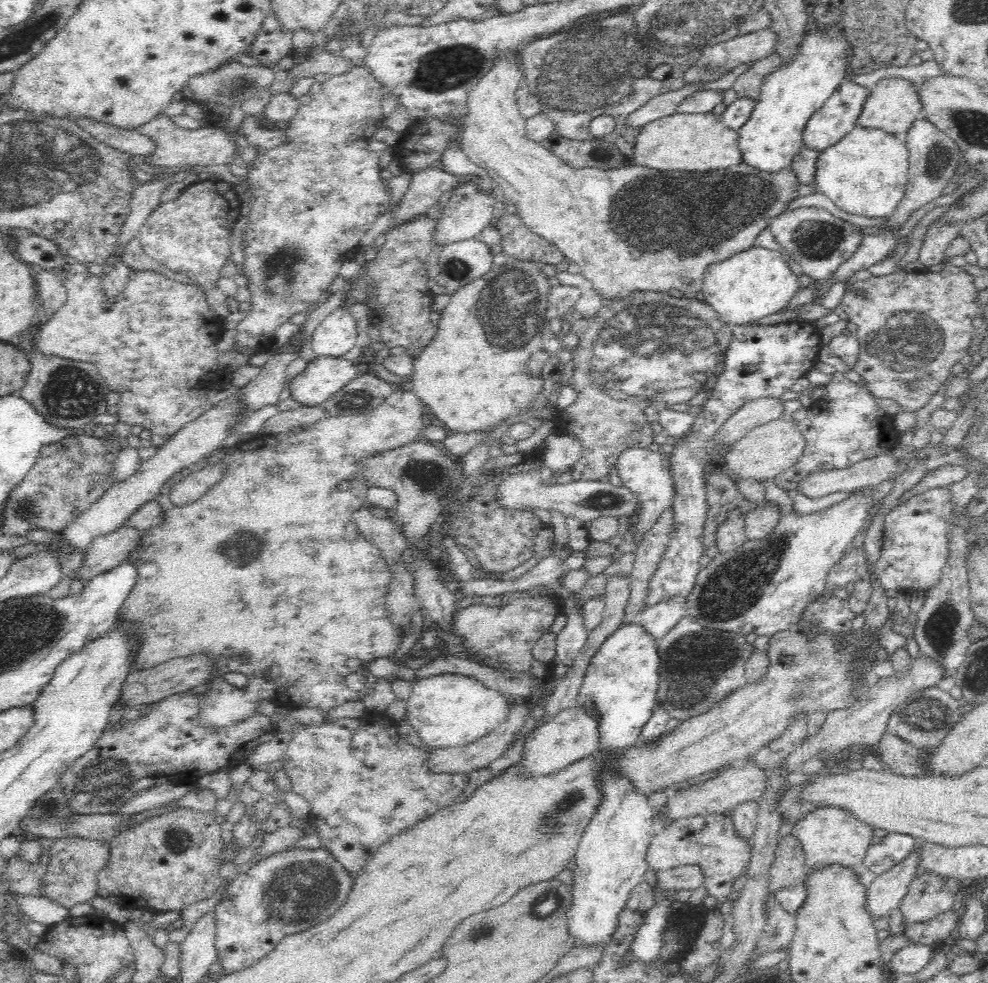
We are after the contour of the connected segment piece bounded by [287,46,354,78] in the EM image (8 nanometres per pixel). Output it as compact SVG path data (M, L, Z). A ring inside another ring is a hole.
M316 46L306 57L305 62L294 65L293 68L287 70L287 73L295 78L316 77L319 74L331 76L346 74L352 70L352 67L354 67L354 63L350 59L332 55L325 48Z

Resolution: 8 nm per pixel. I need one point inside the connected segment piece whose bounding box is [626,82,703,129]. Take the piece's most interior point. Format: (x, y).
(665, 104)

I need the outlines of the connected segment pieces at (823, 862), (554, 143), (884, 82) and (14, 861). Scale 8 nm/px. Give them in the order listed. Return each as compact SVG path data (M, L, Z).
M820 807L794 824L791 834L800 841L806 857L806 869L812 873L831 865L852 868L861 866L871 846L873 830L870 825L852 816L850 811L838 807Z
M552 134L539 143L558 155L564 164L576 169L601 168L602 170L610 170L622 168L631 163L629 157L608 138L571 142L569 139Z
M902 77L883 78L871 87L871 92L859 116L857 126L878 128L888 134L897 135L908 132L923 115L923 106L919 94L910 81Z
M19 855L7 859L7 868L1 879L8 881L8 890L19 896L42 896L41 879L46 875L49 859L43 857L38 863L29 863Z

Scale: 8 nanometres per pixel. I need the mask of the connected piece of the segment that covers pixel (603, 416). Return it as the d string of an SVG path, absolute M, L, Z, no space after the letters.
M634 291L628 296L622 298L616 298L612 301L604 301L600 310L593 318L573 320L571 326L572 332L578 336L578 343L576 344L576 350L570 355L574 360L575 372L574 378L570 381L570 384L576 390L578 394L577 402L571 405L568 409L559 411L558 414L551 421L556 433L569 434L576 437L580 443L582 443L582 457L578 460L577 464L571 468L573 480L601 480L608 476L609 472L617 464L620 454L630 447L647 448L652 444L654 440L654 431L650 427L652 423L657 420L656 408L666 408L666 404L682 404L687 403L693 397L698 396L698 393L708 393L718 382L718 376L714 376L714 380L710 380L712 372L718 368L718 364L723 364L723 356L726 353L727 348L730 348L730 342L732 338L731 326L723 324L723 320L718 317L718 313L715 312L709 304L705 303L704 297L701 292L695 293L685 298L676 299L674 296L670 296L667 292L660 291Z

